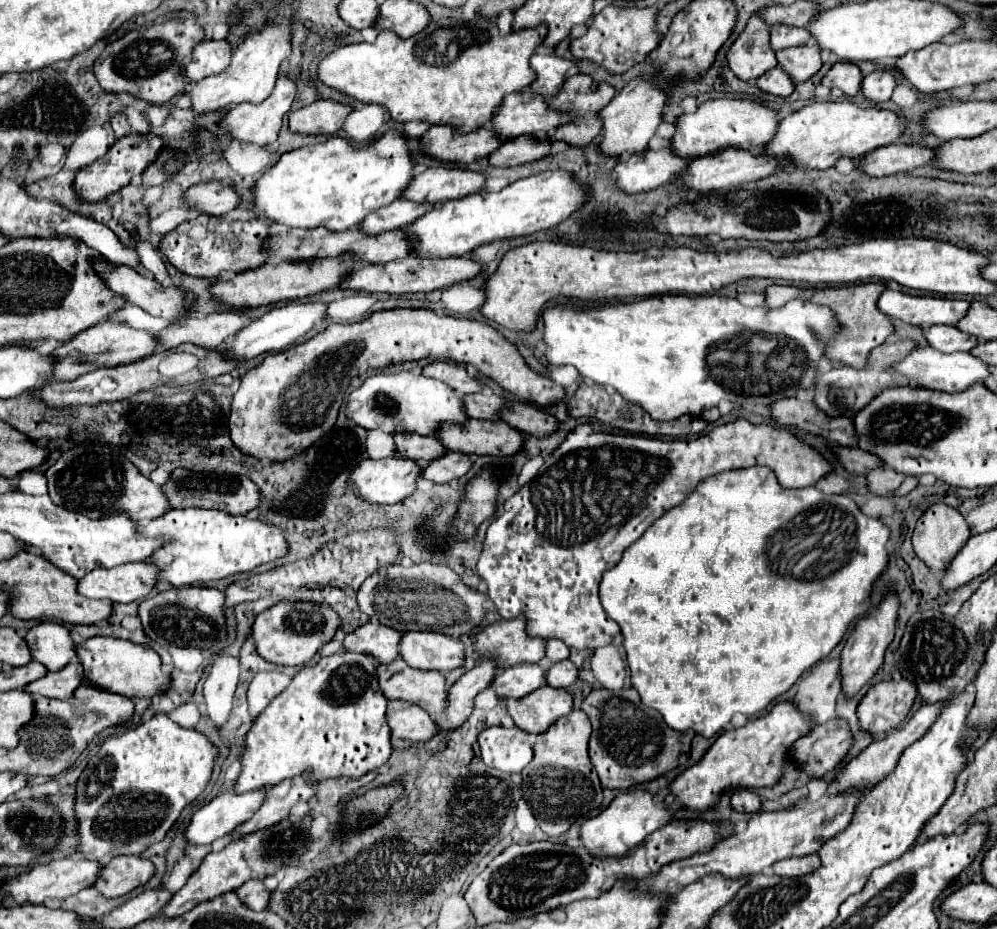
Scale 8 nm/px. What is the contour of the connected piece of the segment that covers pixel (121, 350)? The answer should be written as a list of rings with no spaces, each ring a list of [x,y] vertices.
[[[102,322],[102,324],[96,324],[96,326],[80,332],[78,336],[74,336],[64,346],[56,348],[52,352],[52,356],[60,358],[60,360],[64,360],[64,358],[80,360],[82,358],[84,364],[94,364],[94,366],[118,366],[118,364],[128,364],[128,362],[136,362],[140,358],[146,358],[148,354],[154,352],[156,346],[158,346],[158,342],[156,342],[152,332],[132,330],[132,328],[124,326],[124,324]]]

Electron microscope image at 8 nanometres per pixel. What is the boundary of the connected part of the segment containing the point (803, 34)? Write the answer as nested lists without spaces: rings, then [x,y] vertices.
[[[772,26],[770,28],[772,50],[804,46],[808,42],[810,42],[810,34],[806,28],[794,28],[794,26]]]

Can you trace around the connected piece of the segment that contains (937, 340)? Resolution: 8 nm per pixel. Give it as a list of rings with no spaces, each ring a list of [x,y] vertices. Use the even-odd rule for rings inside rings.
[[[930,326],[926,328],[926,340],[940,352],[970,352],[980,342],[976,336],[966,334],[956,326]]]

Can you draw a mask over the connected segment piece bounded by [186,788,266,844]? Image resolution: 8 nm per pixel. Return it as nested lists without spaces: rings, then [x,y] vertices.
[[[266,790],[252,792],[222,792],[210,804],[202,806],[186,828],[186,838],[194,844],[212,844],[214,840],[230,834],[240,824],[252,818],[262,806]]]

